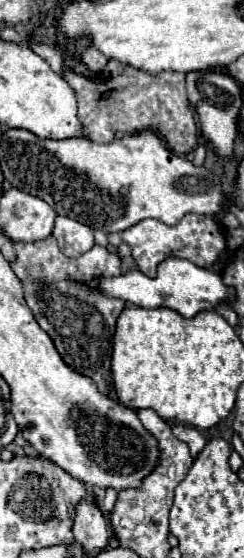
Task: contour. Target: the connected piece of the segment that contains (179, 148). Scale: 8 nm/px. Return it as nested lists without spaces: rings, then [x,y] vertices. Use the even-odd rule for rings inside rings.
[[[64,67],[62,77],[72,83],[72,89],[78,99],[78,119],[82,123],[82,131],[88,139],[96,143],[108,143],[116,133],[140,133],[144,129],[154,129],[170,149],[178,155],[188,155],[196,147],[196,125],[194,113],[188,103],[184,75],[176,71],[160,71],[158,75],[150,75],[146,71],[124,67],[124,73],[105,81],[106,91],[92,95],[84,91],[84,87],[100,87],[100,81],[92,81],[68,67]]]

